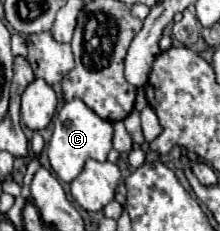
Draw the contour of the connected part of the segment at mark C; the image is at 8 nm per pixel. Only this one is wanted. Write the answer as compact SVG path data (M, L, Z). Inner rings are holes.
M80 99L64 103L62 111L54 117L54 133L52 133L52 139L48 145L48 159L50 159L54 173L62 181L70 183L80 175L80 171L88 159L106 161L106 157L112 149L112 135L114 135L112 123L98 117Z

